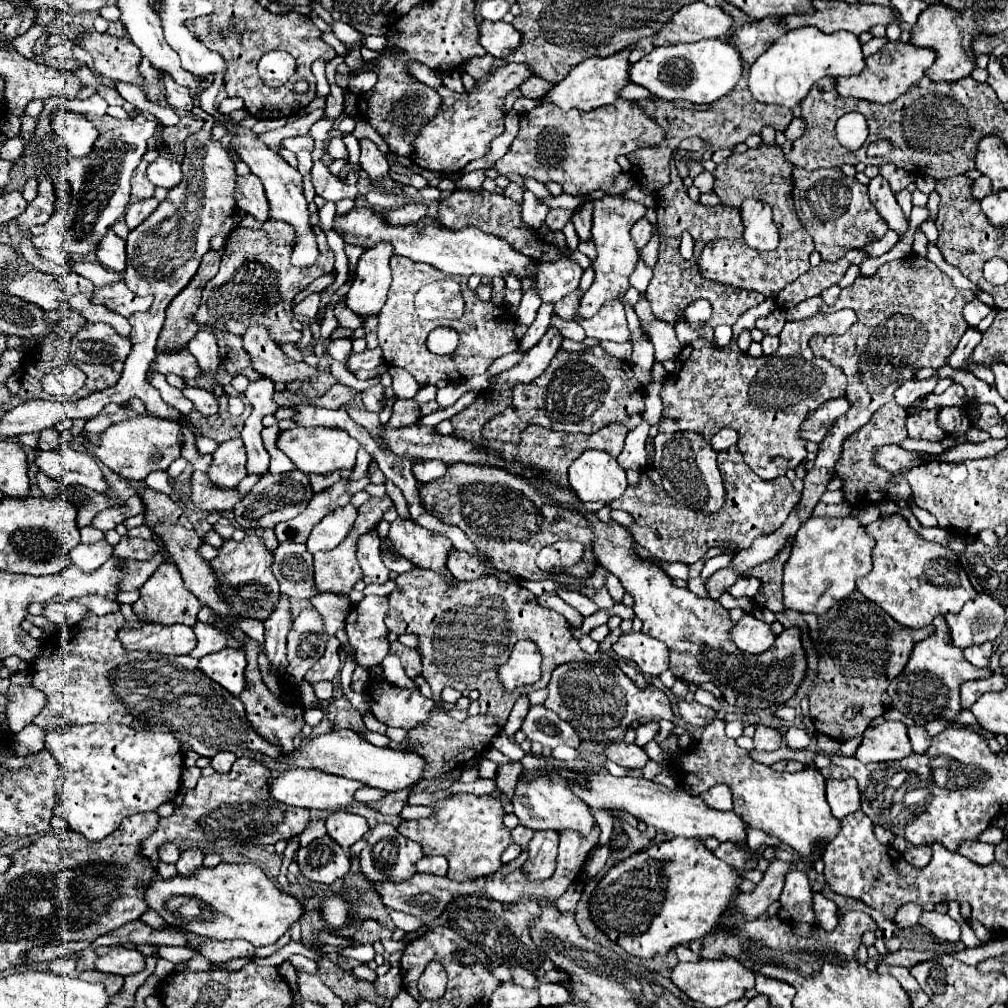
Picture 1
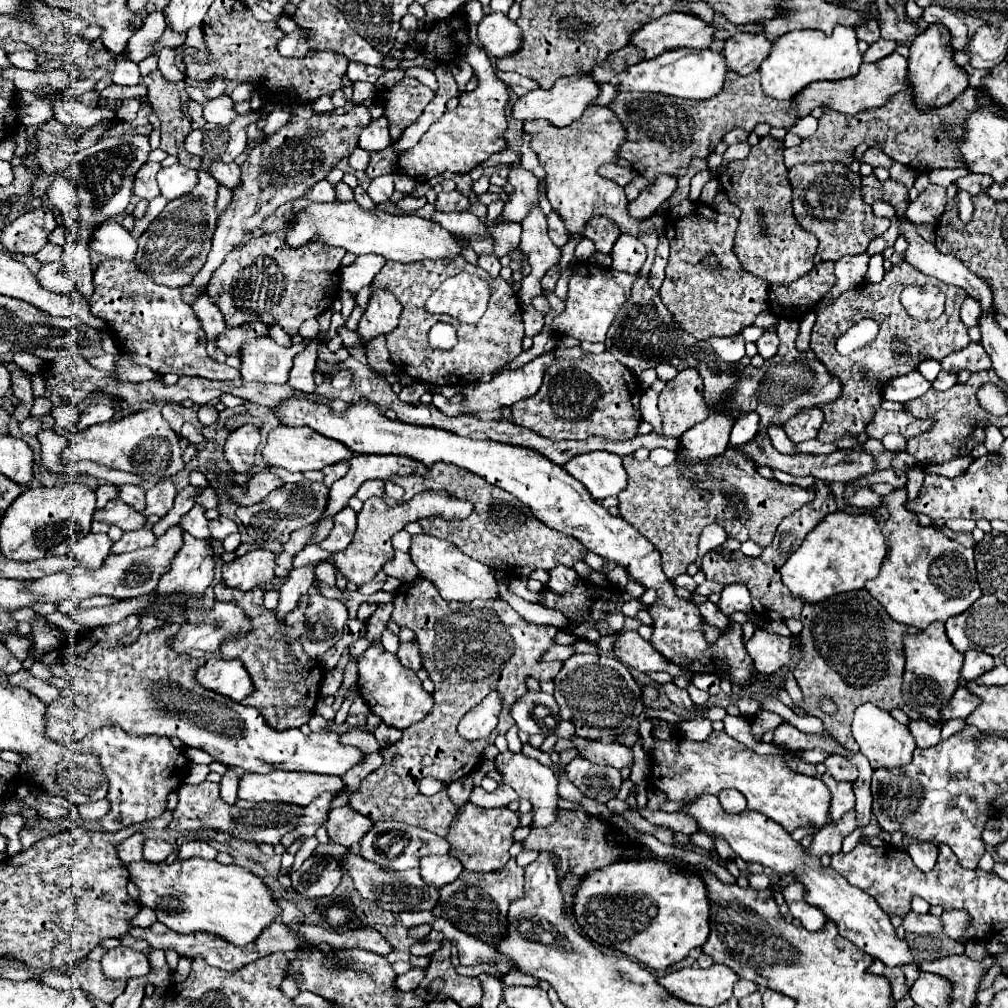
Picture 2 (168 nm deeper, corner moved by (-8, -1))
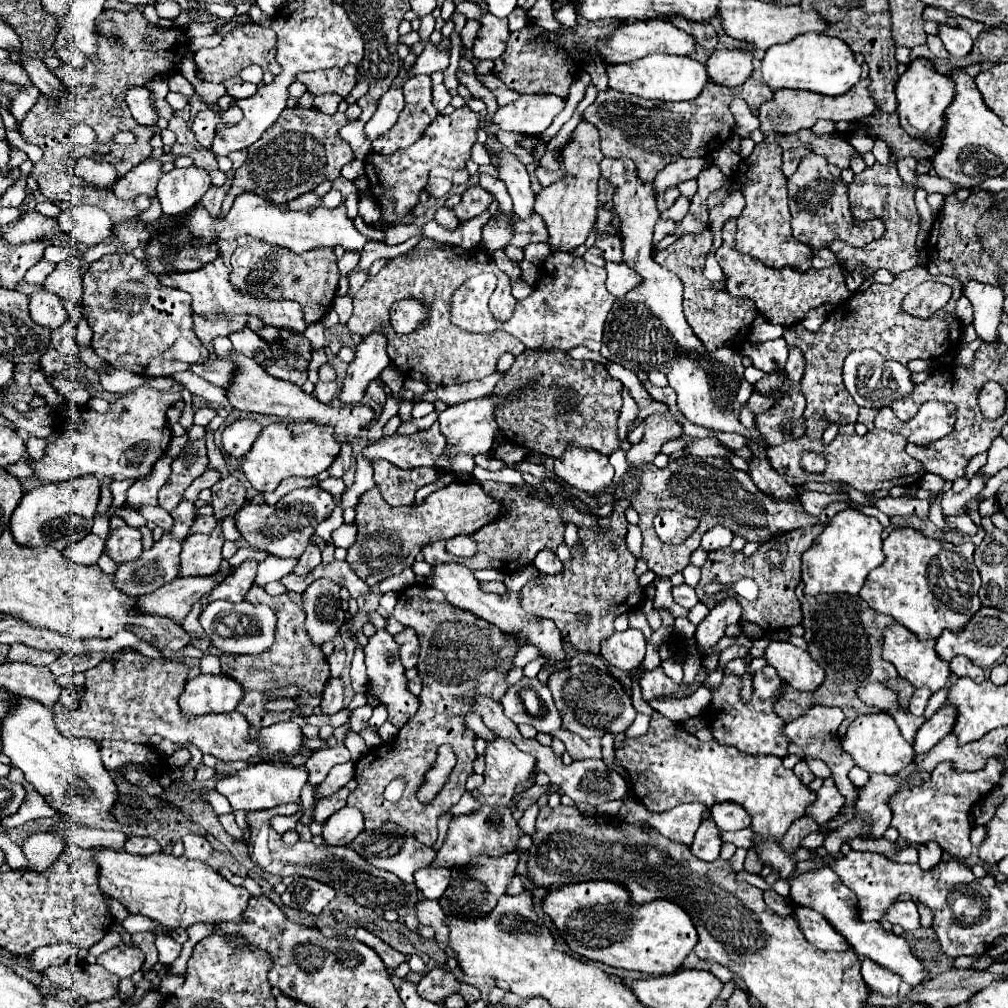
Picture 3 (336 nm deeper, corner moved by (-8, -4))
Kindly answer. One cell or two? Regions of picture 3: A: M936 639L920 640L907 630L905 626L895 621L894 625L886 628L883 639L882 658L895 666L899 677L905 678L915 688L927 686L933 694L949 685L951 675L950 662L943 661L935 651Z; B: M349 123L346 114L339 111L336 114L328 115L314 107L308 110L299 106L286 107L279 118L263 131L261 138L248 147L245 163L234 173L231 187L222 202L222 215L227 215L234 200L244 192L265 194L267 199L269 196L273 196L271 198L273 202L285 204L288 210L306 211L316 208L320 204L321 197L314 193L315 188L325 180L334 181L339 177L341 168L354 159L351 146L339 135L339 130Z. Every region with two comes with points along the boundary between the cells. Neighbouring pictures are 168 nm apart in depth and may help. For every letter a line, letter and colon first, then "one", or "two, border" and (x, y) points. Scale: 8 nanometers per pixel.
A: one
B: two, border (313, 191), (306, 191), (285, 204)

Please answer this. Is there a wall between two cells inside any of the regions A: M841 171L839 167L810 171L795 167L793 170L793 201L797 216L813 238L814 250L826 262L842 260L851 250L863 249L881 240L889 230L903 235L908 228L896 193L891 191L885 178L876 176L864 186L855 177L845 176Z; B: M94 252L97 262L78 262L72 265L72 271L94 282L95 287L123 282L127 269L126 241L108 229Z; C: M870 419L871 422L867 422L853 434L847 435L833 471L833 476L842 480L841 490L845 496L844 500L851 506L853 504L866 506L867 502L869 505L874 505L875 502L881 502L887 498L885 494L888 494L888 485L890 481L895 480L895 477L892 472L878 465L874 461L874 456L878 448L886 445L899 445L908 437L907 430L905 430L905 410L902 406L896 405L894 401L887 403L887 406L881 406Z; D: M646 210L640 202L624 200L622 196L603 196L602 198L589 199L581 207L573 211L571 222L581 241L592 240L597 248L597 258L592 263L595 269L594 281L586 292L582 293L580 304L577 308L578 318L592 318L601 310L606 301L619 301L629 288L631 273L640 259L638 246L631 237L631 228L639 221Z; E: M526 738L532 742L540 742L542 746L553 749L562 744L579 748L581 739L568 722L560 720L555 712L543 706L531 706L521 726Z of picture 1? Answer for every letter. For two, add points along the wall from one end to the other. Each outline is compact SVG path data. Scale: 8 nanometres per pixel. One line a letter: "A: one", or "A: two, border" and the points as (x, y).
A: two, border (867, 186), (869, 200), (890, 229)
B: two, border (97, 261), (108, 269), (123, 273)
C: one
D: two, border (591, 199), (590, 234), (592, 239)
E: one

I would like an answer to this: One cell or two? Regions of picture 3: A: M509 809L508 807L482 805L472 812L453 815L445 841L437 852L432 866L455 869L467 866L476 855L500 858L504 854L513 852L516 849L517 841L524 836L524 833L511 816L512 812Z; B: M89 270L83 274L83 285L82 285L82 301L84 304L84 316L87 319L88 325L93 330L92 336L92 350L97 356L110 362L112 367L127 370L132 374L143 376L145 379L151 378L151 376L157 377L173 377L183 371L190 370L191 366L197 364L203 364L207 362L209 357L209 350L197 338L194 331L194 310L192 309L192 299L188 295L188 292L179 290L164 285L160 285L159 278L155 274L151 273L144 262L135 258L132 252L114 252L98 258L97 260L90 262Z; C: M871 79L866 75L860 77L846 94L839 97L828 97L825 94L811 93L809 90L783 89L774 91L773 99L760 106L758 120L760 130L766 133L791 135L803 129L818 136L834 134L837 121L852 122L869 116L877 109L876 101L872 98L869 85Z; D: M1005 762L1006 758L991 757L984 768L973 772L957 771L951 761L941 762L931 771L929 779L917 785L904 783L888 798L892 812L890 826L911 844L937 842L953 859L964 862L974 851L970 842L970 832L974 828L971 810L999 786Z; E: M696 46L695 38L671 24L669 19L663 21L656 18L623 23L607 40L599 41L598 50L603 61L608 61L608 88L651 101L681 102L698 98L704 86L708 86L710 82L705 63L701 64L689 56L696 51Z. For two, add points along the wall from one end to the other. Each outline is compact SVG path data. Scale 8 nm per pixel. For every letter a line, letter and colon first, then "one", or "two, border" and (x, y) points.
A: one
B: one
C: two, border (833, 123), (829, 119), (821, 118), (807, 128)
D: one
E: two, border (688, 56), (657, 52), (633, 61), (608, 63)

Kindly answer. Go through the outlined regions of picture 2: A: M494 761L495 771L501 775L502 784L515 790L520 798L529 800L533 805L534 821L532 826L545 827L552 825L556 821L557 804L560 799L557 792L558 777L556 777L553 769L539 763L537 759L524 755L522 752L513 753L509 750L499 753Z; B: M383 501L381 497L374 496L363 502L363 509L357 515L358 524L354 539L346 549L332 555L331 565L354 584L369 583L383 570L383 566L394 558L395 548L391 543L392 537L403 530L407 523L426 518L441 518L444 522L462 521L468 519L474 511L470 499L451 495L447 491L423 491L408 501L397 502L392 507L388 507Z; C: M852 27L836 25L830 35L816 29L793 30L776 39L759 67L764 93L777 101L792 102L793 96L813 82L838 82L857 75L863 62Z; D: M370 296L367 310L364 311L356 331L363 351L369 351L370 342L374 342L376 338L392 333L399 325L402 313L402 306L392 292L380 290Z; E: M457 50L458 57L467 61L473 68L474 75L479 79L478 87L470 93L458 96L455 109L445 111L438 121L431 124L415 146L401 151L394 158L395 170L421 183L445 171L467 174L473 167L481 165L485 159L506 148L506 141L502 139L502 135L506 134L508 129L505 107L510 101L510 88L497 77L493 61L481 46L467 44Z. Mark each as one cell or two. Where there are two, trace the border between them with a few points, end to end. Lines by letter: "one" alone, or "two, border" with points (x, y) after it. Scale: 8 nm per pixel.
A: one
B: one
C: one
D: one
E: one

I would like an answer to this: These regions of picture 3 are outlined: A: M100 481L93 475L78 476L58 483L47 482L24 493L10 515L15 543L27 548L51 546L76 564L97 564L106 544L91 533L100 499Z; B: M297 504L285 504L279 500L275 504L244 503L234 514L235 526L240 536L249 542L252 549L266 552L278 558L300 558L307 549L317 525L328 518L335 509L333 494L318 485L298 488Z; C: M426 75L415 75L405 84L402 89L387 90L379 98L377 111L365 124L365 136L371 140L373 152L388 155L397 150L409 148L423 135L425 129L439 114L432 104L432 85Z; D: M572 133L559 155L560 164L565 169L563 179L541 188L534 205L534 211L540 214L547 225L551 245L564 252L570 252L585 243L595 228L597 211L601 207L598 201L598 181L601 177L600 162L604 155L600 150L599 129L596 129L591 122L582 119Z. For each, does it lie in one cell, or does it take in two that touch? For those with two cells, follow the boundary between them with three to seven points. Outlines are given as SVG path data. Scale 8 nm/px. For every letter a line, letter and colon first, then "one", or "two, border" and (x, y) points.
A: two, border (90, 533), (87, 533), (77, 541), (73, 541), (62, 552)
B: one
C: two, border (402, 89), (404, 103), (398, 118), (385, 133), (371, 140)
D: one

